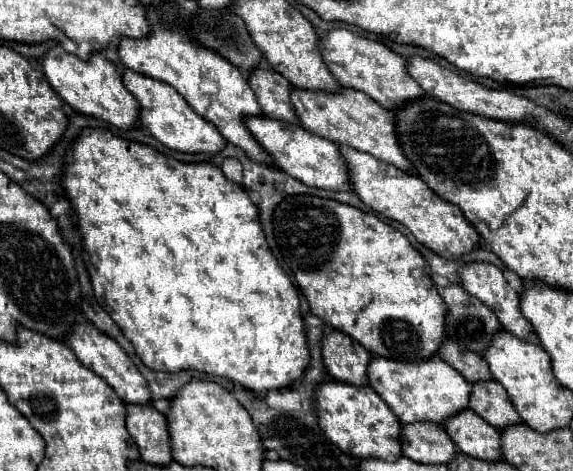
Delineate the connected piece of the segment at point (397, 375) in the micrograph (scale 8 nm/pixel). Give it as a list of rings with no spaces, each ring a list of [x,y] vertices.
[[[437,355],[419,363],[371,357],[367,365],[367,381],[389,405],[389,409],[401,419],[401,423],[443,423],[447,417],[459,413],[461,409],[467,409],[467,397],[471,393],[471,385],[465,381],[465,377],[461,377]]]

